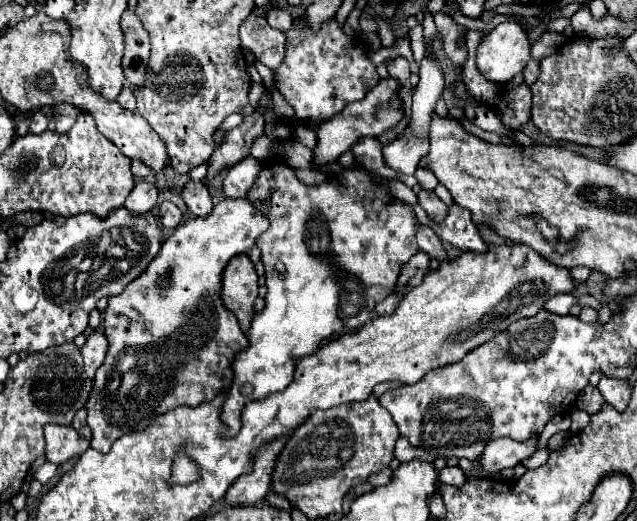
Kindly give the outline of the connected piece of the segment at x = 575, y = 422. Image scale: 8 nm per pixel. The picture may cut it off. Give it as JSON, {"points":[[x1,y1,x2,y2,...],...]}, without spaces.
{"points":[[576,409,572,412,572,422,569,433,574,434,583,430,590,422,591,416,582,410]]}

